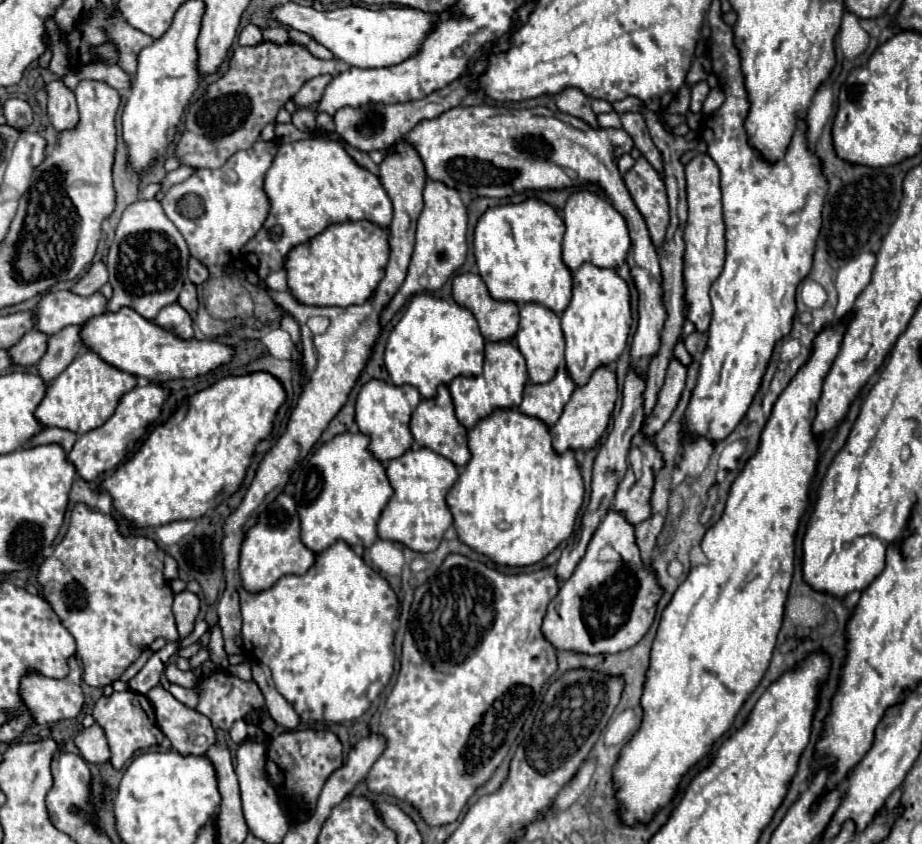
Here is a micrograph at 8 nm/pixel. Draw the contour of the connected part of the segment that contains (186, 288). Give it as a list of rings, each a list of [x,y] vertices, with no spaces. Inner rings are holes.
[[[189,279],[185,281],[185,285],[183,285],[183,289],[181,289],[179,303],[181,303],[181,307],[187,309],[191,315],[197,311],[197,305],[199,305],[199,301],[197,301],[197,289],[195,289],[195,285],[193,285]]]

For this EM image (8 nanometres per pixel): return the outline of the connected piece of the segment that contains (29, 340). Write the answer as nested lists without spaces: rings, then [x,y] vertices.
[[[33,329],[29,331],[15,347],[11,347],[11,357],[15,359],[15,365],[35,365],[47,351],[47,335]]]

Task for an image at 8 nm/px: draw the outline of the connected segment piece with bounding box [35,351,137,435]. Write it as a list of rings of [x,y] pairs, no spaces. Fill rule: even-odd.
[[[85,351],[77,355],[73,363],[49,383],[47,393],[35,411],[35,417],[45,427],[61,427],[75,431],[77,435],[83,435],[91,429],[101,427],[115,413],[119,399],[135,385],[137,385],[135,375],[119,371],[117,367],[105,363],[93,351]]]

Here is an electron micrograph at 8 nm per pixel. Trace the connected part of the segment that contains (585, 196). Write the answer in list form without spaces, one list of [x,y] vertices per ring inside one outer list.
[[[579,191],[565,203],[563,221],[567,227],[563,241],[563,263],[569,271],[577,271],[583,263],[591,263],[601,269],[617,269],[625,263],[631,245],[627,223],[607,199],[591,191]]]

